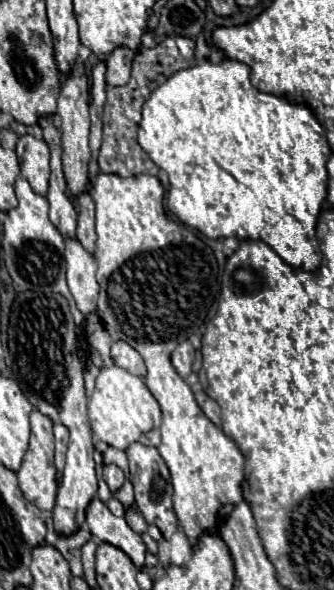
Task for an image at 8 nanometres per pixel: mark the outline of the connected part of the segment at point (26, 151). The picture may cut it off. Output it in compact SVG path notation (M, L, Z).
M23 135L17 141L17 157L21 175L29 181L35 193L45 195L49 187L49 147L41 137Z

